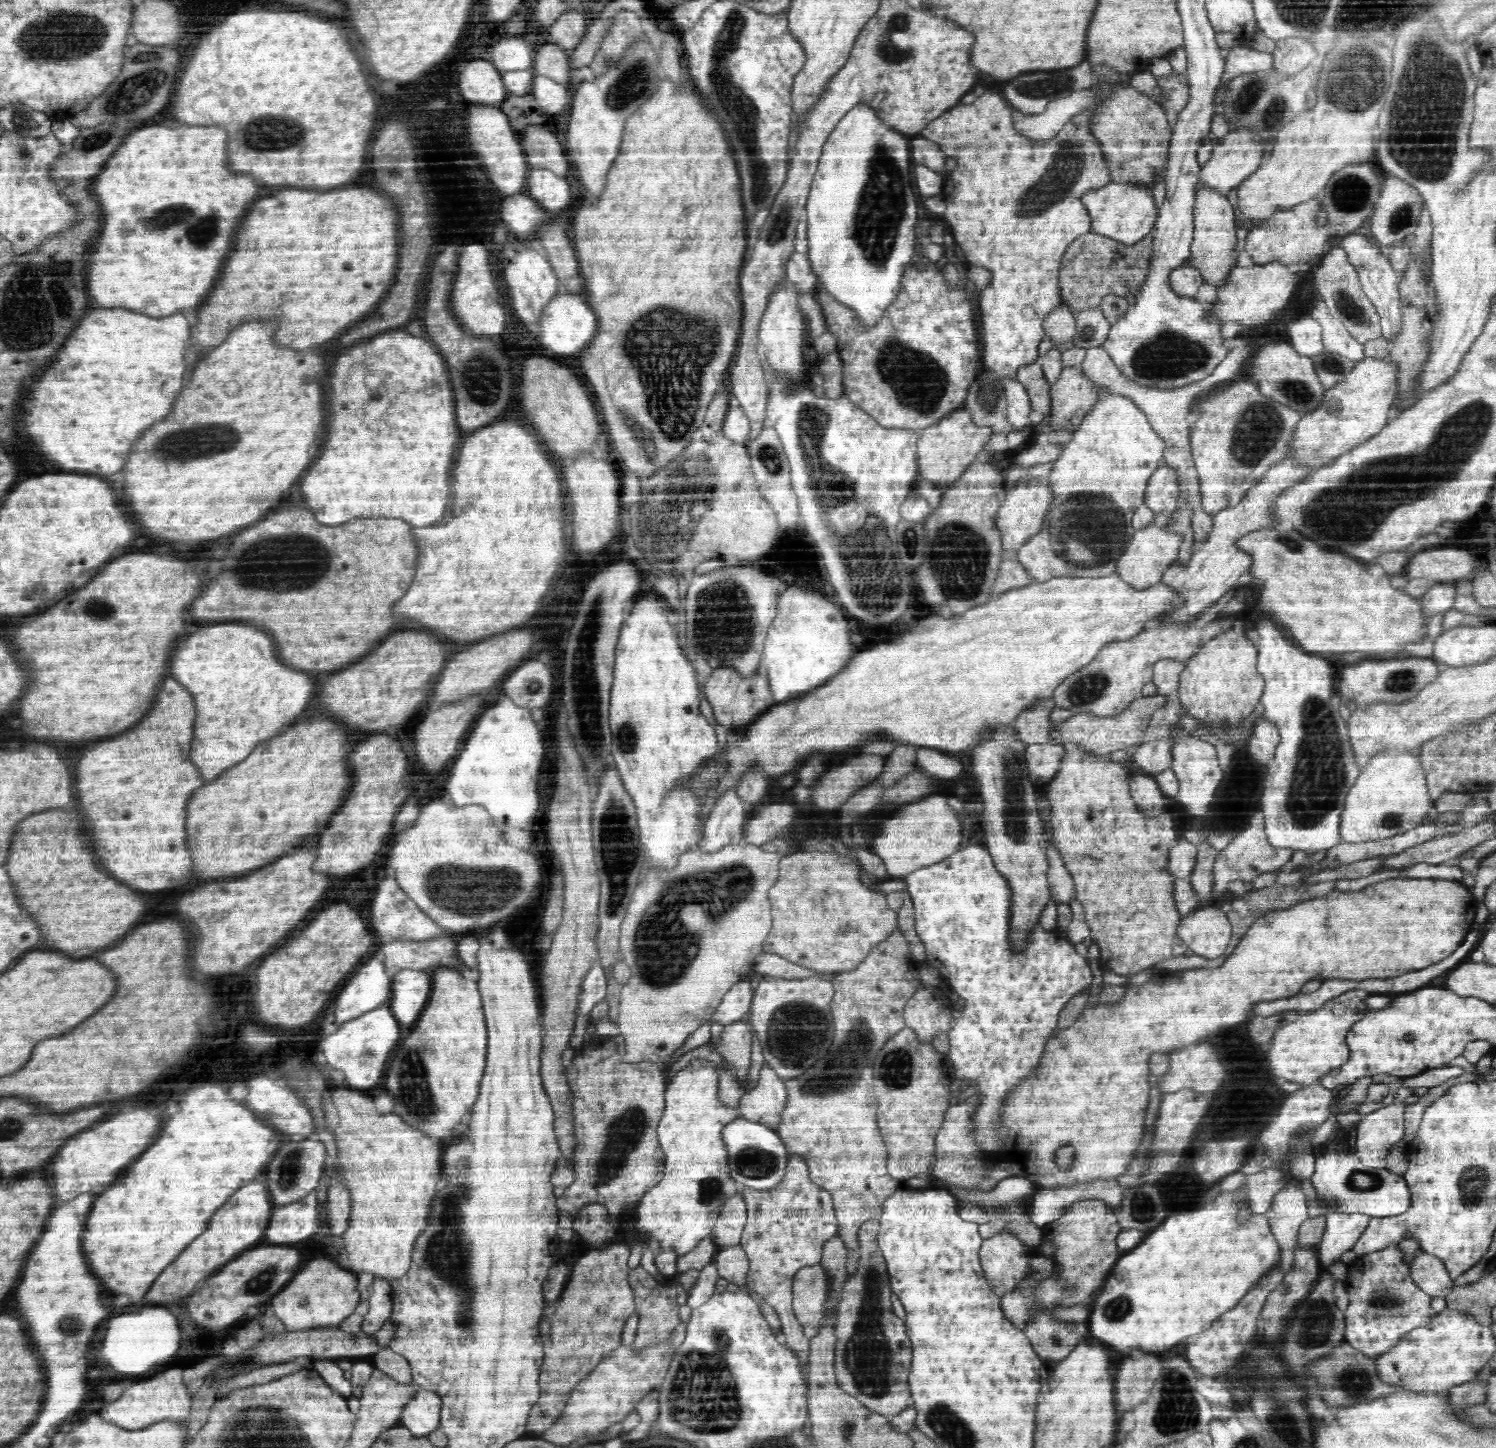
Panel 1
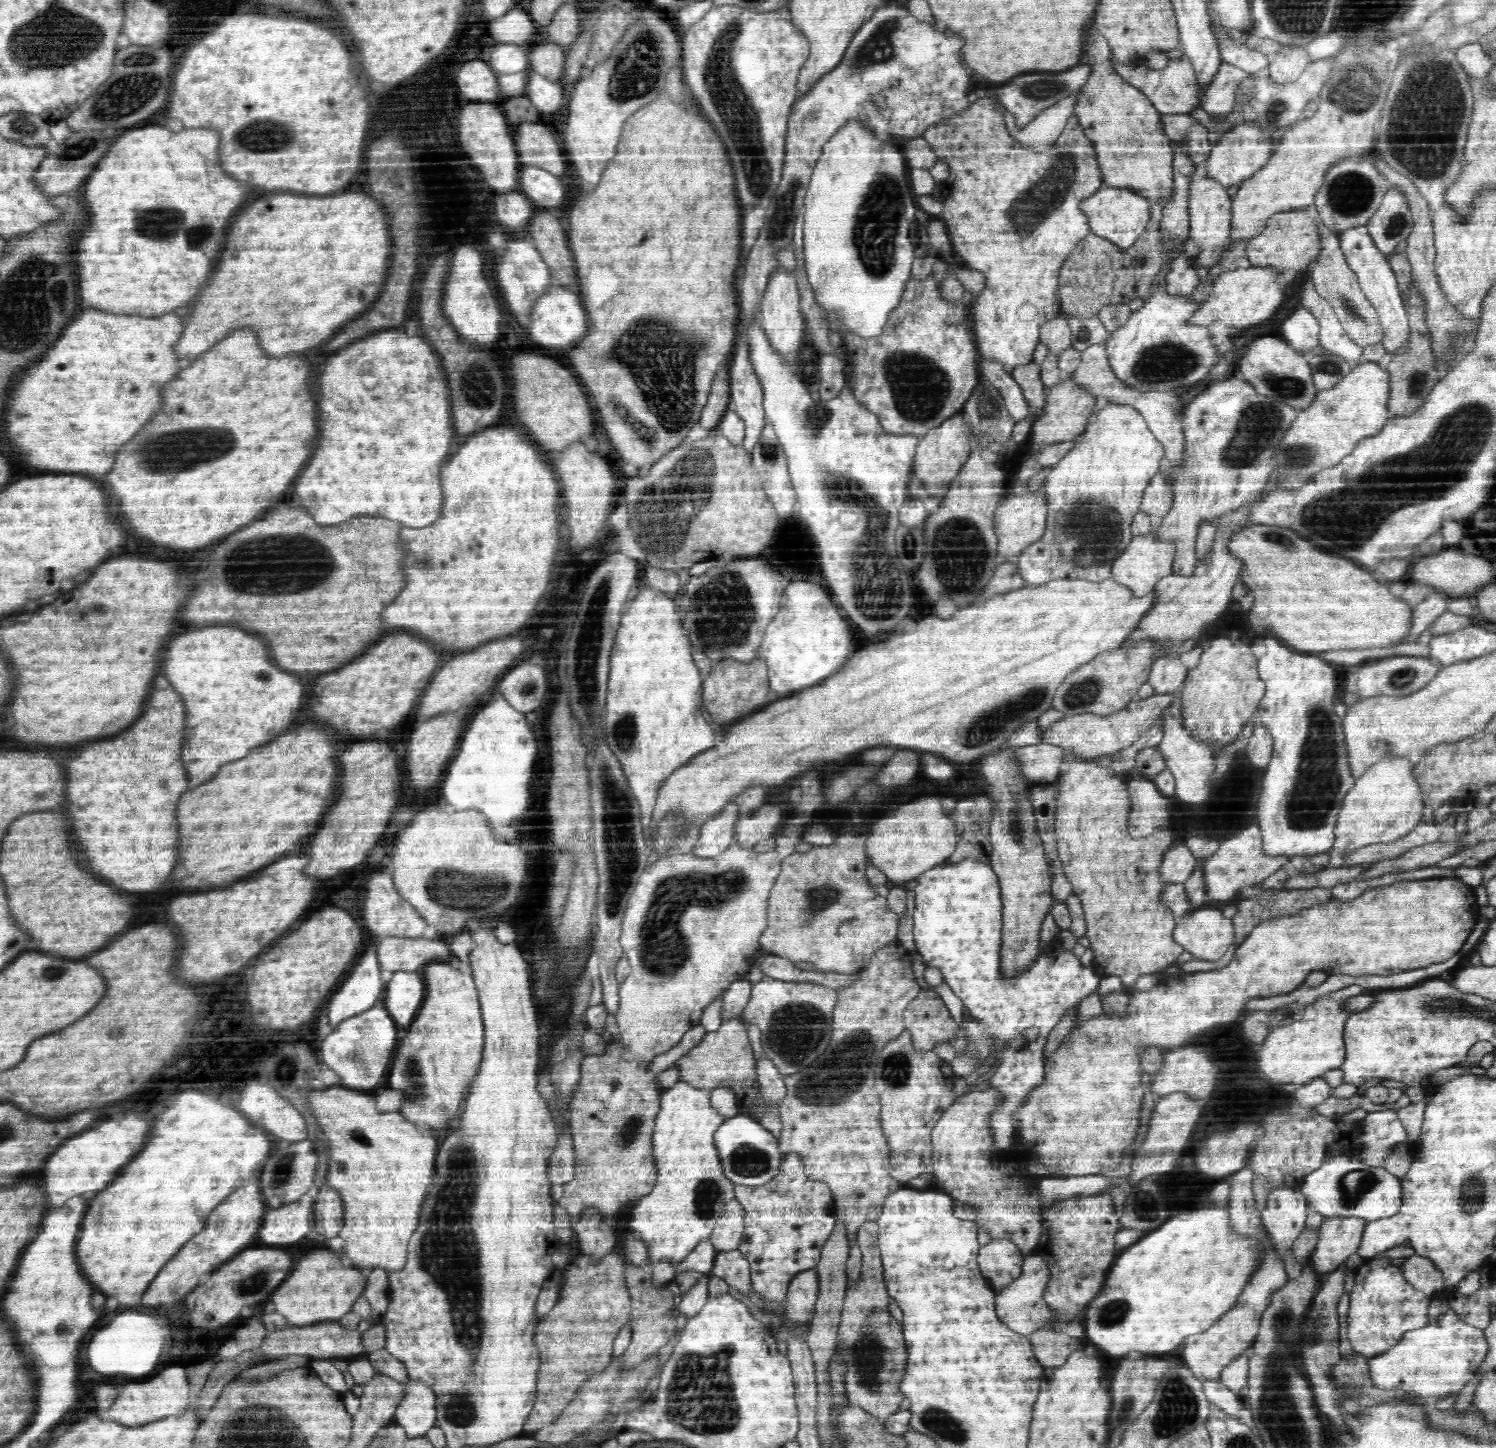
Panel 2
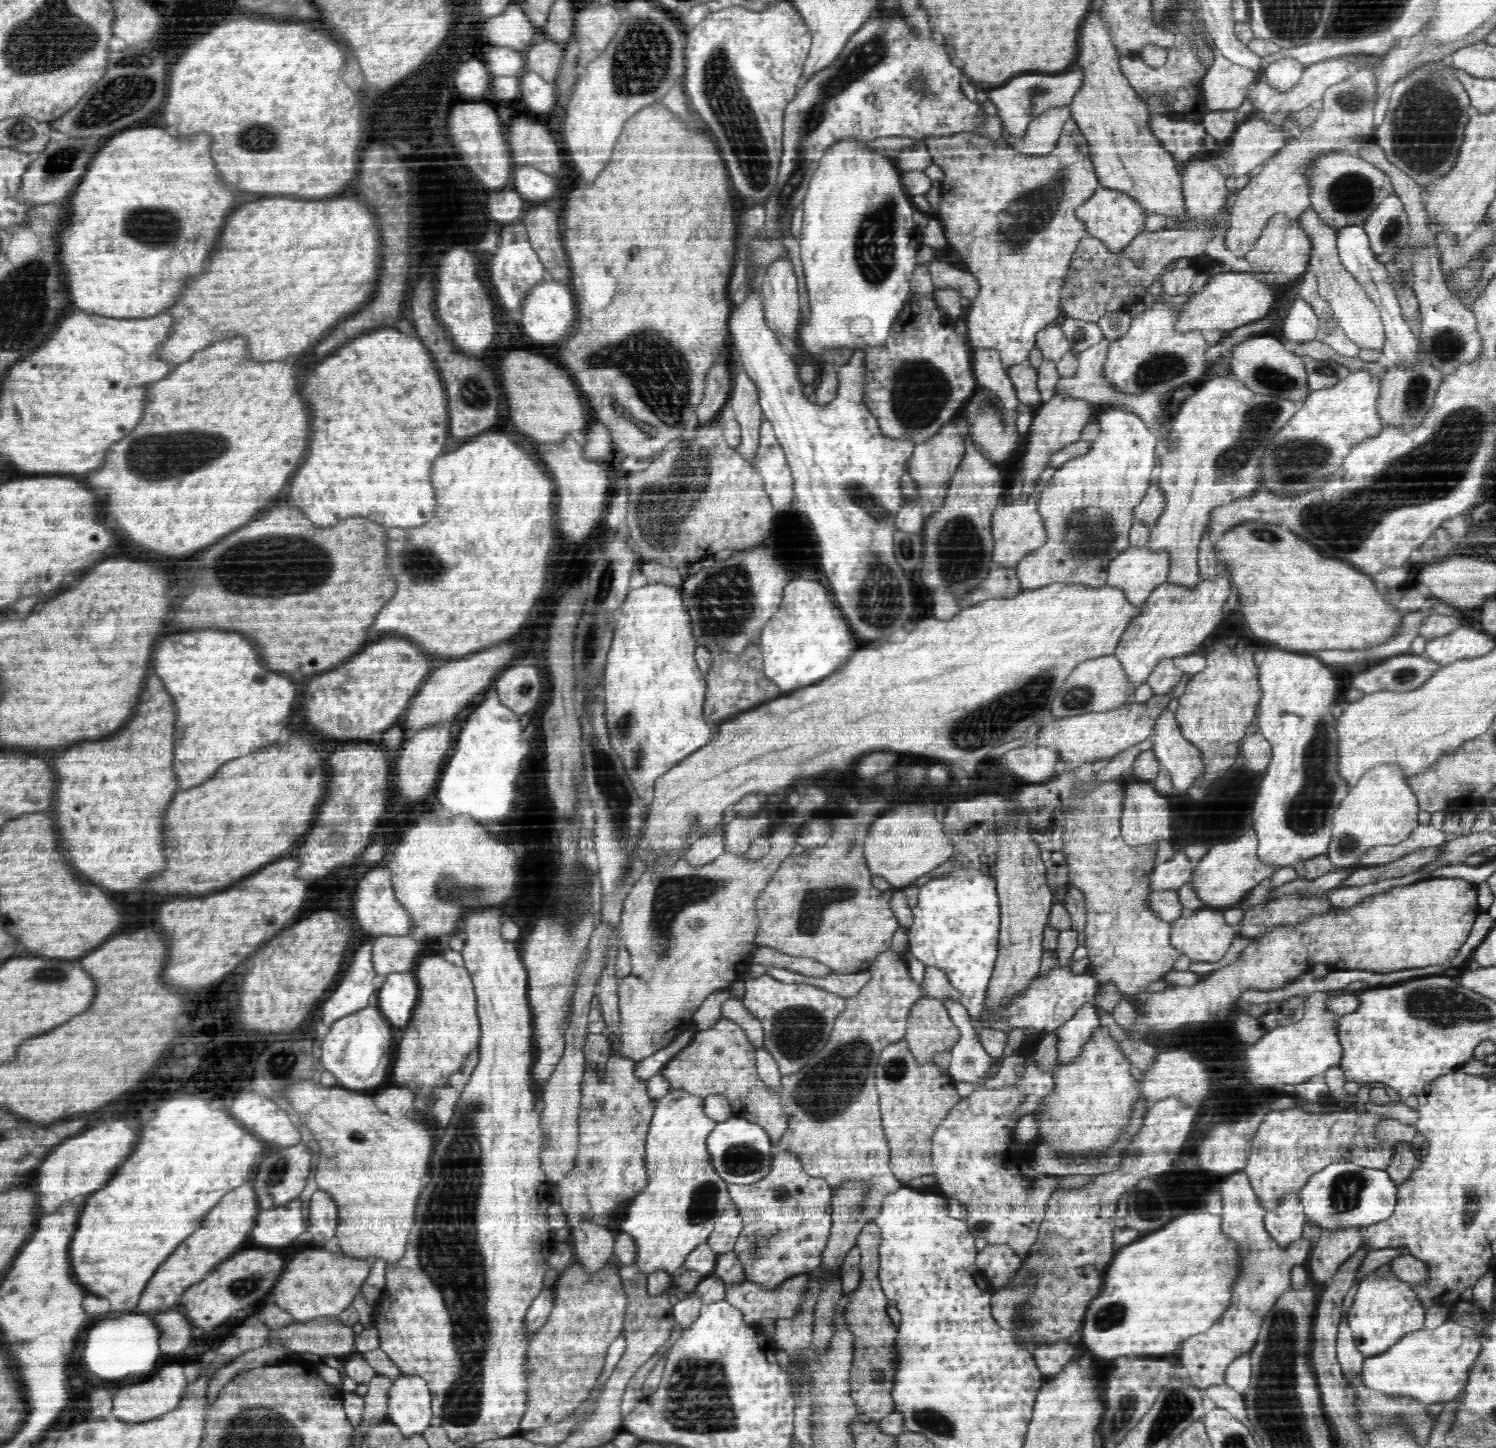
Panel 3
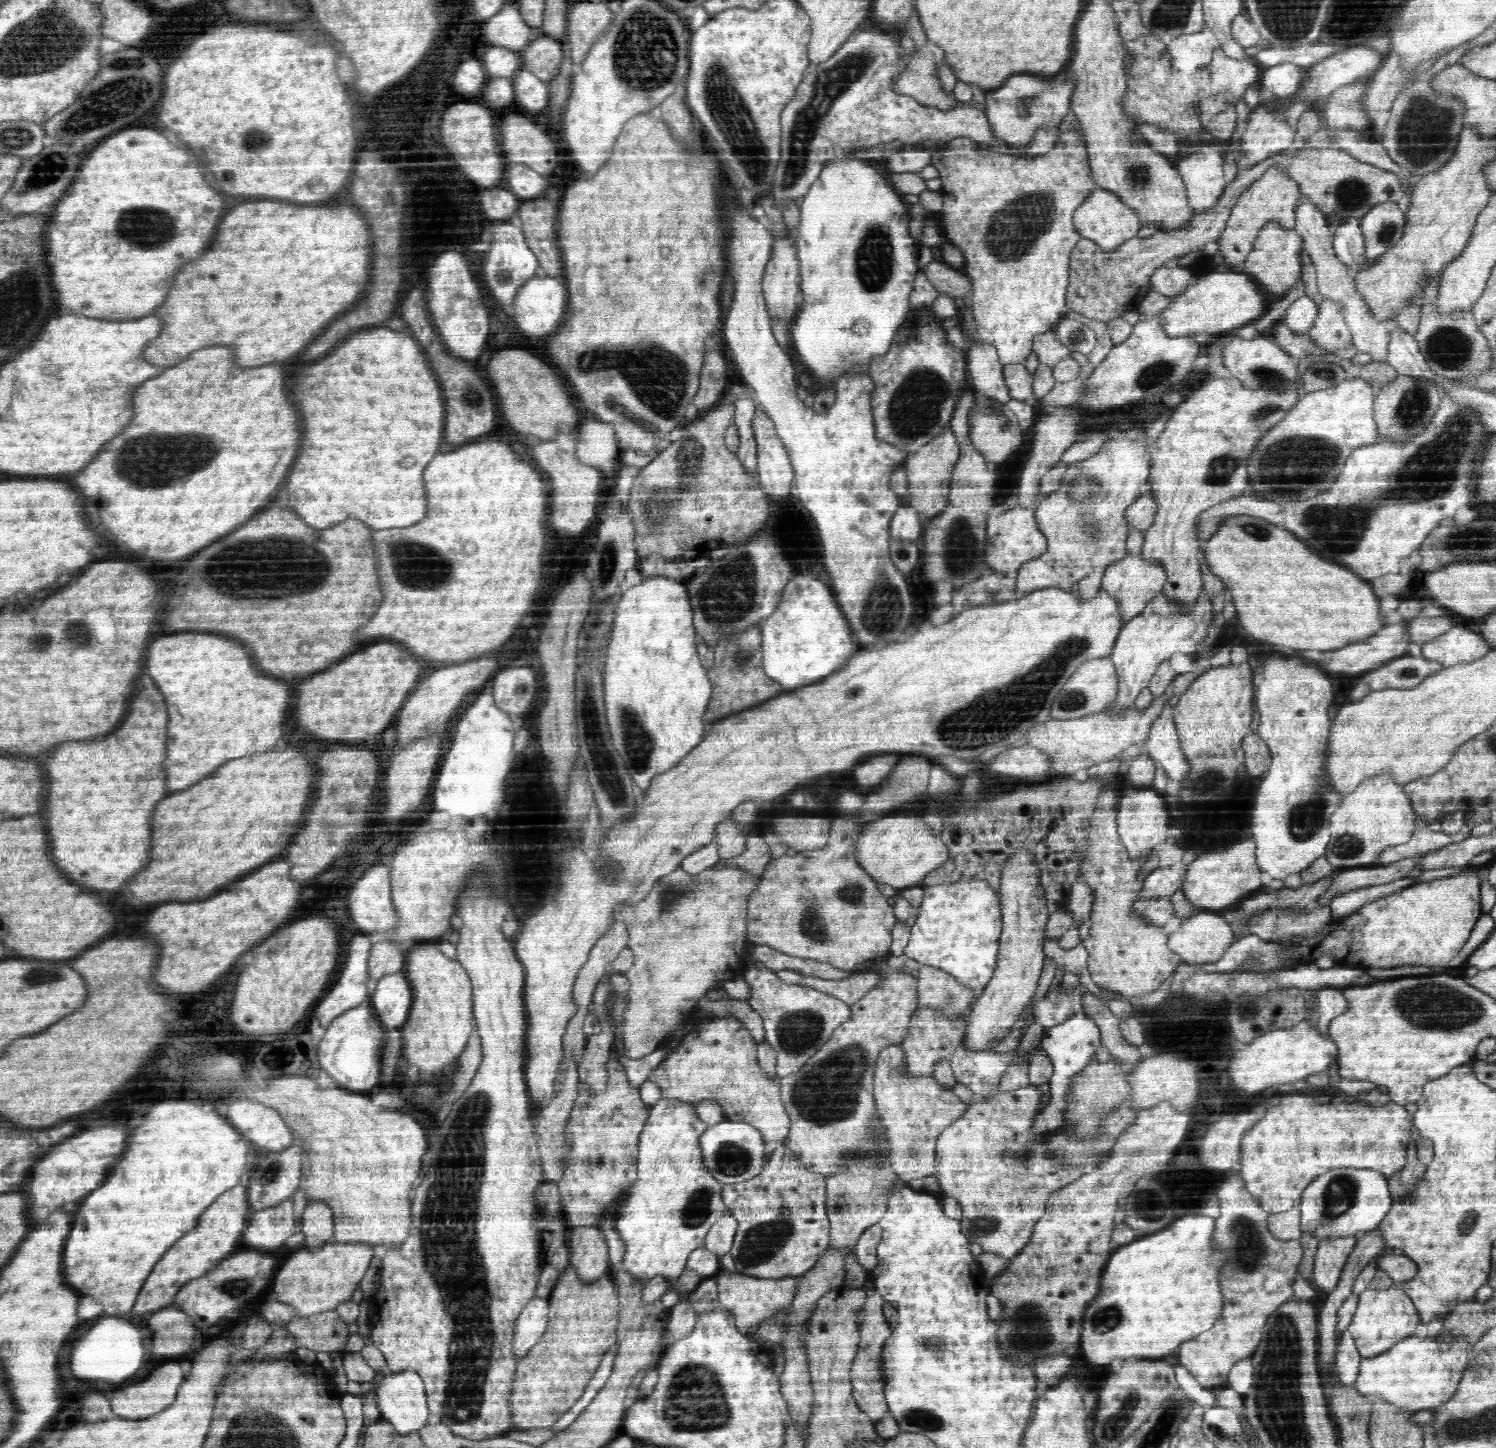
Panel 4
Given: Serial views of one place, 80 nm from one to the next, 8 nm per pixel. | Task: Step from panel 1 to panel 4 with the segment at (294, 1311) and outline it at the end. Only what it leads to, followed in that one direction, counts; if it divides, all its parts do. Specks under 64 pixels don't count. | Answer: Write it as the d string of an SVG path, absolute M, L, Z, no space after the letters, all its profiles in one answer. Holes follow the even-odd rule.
M325 1243L320 1247L297 1249L298 1252L288 1258L284 1268L276 1273L273 1280L271 1296L284 1306L292 1307L297 1318L308 1319L323 1312L335 1311L340 1304L352 1300L354 1290L358 1290L362 1279L366 1276L373 1259L374 1250L368 1247L348 1248L342 1244Z

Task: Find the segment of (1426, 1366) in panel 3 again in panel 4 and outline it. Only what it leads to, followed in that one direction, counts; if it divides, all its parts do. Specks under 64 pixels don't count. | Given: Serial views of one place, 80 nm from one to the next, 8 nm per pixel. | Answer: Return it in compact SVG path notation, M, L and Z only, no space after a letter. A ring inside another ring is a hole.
M1444 1325L1437 1336L1404 1337L1383 1354L1364 1357L1355 1387L1365 1397L1379 1394L1384 1400L1408 1407L1412 1411L1433 1408L1452 1400L1459 1391L1460 1381L1468 1370L1476 1344L1466 1333Z

